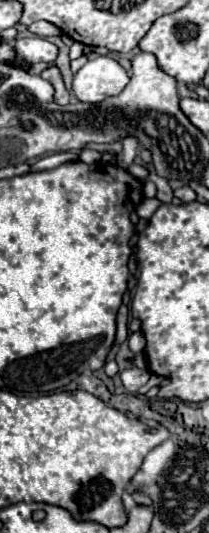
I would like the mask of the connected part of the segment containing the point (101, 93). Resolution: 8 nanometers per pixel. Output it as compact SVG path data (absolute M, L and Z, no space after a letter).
M96 57L90 59L76 75L72 83L74 95L84 103L102 103L108 97L118 95L130 77L126 69L110 57Z

